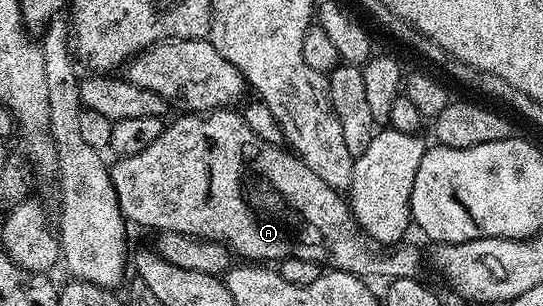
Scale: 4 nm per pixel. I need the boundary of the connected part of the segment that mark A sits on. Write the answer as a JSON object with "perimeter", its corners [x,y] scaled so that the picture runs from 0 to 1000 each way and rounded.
{"perimeter":[[[407,356],[381,369],[339,369],[333,379],[333,389],[324,389],[319,402],[311,399],[304,412],[302,431],[291,448],[291,461],[269,474],[269,487],[262,487],[262,500],[230,507],[215,516],[214,536],[210,529],[204,536],[210,631],[217,644],[228,712],[238,732],[249,735],[252,729],[258,742],[282,742],[282,758],[287,761],[319,755],[337,768],[359,768],[365,781],[385,781],[396,794],[411,794],[429,837],[473,866],[494,866],[517,846],[556,840],[564,853],[602,866],[615,886],[635,886],[665,905],[687,899],[692,912],[707,912],[705,918],[720,918],[729,908],[768,908],[775,895],[772,889],[773,869],[785,859],[785,846],[783,837],[781,846],[773,837],[773,820],[762,797],[751,794],[753,788],[738,788],[716,814],[709,797],[689,788],[663,745],[659,722],[648,703],[643,654],[628,627],[615,621],[608,605],[600,605],[600,592],[593,592],[593,578],[586,578],[586,565],[578,565],[578,552],[564,542],[536,490],[479,458],[468,425],[460,422],[440,359]]]}

